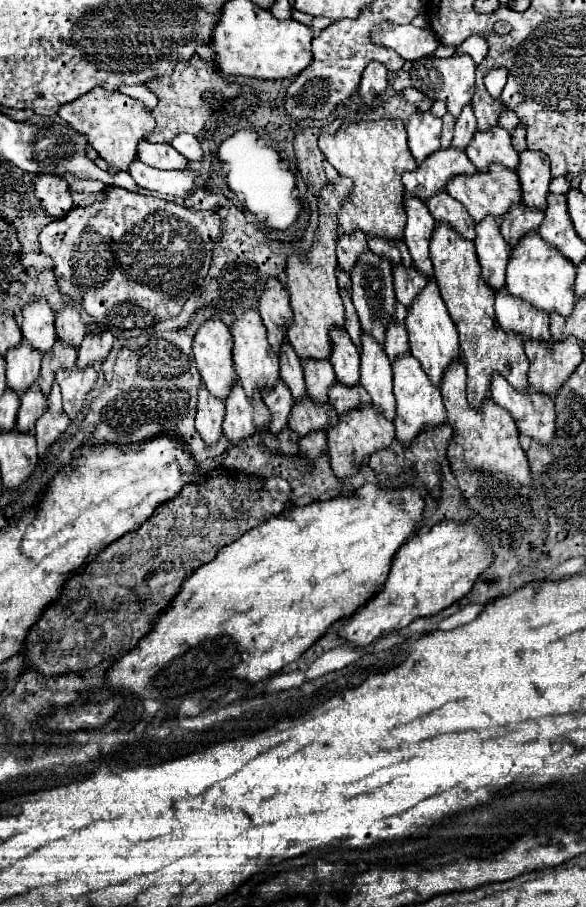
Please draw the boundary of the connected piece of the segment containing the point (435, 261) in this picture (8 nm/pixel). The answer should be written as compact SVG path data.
M438 222L432 240L430 240L430 260L434 266L434 280L440 288L442 300L448 308L452 322L460 334L460 356L466 362L468 374L468 402L480 410L484 398L490 392L490 376L492 372L500 372L516 390L528 388L528 360L524 354L524 336L518 332L508 332L500 324L496 324L494 316L494 288L484 282L478 256L474 250L474 242L458 236L458 232L450 230L448 224Z

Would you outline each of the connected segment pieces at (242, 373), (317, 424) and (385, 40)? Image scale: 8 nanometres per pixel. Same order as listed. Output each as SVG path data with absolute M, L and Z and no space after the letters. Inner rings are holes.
M252 308L246 310L242 314L242 318L232 322L230 330L232 330L232 340L234 340L234 348L232 348L234 368L238 374L238 382L246 390L246 396L252 398L254 392L274 388L274 384L278 380L278 354L272 350L272 346L266 340L266 328L262 328L258 310L252 310Z
M310 396L296 400L288 418L288 426L300 436L312 430L328 430L328 426L338 422L338 414L330 402L316 404Z
M382 22L372 28L372 42L396 50L404 60L430 56L440 46L438 36L428 28L416 28L412 24L396 26L390 22L388 26L386 22Z

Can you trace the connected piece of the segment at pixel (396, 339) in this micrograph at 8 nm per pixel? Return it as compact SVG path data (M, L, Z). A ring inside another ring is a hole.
M396 302L394 320L390 322L390 326L386 330L386 340L384 340L384 350L390 356L390 360L394 360L398 354L404 354L410 350L408 332L404 328L404 318L406 318L406 306Z

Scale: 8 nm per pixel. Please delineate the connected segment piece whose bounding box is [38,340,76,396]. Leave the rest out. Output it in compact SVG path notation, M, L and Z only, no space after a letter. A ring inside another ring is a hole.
M58 340L50 352L44 354L42 358L42 368L40 368L40 376L38 376L38 386L40 390L48 396L50 388L52 388L52 382L54 382L54 374L56 374L56 368L60 366L66 366L66 368L72 368L76 366L76 350L72 344L66 344L62 340Z

